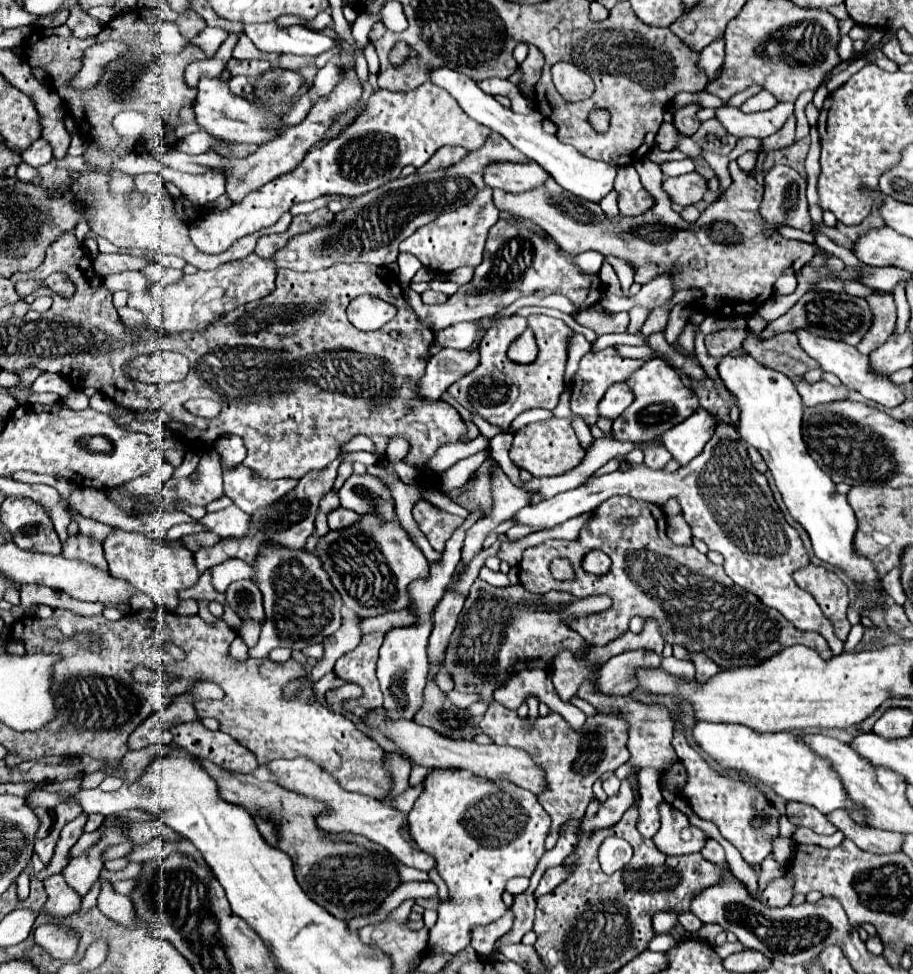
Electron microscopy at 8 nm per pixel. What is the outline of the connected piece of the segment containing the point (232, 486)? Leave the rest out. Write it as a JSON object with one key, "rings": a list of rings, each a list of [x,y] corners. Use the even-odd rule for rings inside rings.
{"rings":[[[245,465],[237,467],[237,471],[225,471],[225,495],[245,513],[253,513],[257,507],[267,507],[281,499],[281,495],[289,493],[297,479],[279,479],[279,481],[265,481],[253,471],[249,471]]]}

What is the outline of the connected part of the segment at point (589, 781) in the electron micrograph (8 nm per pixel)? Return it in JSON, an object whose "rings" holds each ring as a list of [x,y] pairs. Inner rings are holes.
{"rings":[[[491,703],[485,717],[479,721],[479,727],[493,739],[493,743],[521,747],[531,755],[531,759],[537,765],[543,767],[549,789],[543,795],[539,795],[539,803],[543,803],[543,809],[553,819],[545,843],[547,849],[555,847],[559,839],[559,829],[565,821],[585,815],[585,809],[591,801],[593,783],[605,771],[615,771],[619,765],[629,761],[629,749],[627,749],[629,723],[623,719],[621,711],[611,713],[597,711],[593,717],[587,717],[585,725],[579,731],[575,731],[555,711],[549,711],[547,717],[537,717],[531,721],[529,717],[519,719],[517,711],[505,709],[499,703]]]}

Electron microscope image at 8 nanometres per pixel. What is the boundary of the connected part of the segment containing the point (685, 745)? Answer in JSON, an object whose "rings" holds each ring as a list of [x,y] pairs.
{"rings":[[[677,719],[675,721],[675,737],[673,737],[673,749],[683,763],[687,771],[687,781],[681,789],[681,797],[689,803],[693,813],[697,813],[701,819],[711,821],[719,827],[721,835],[739,849],[741,857],[749,865],[761,865],[761,861],[771,853],[771,843],[775,837],[779,837],[779,817],[781,813],[773,807],[773,803],[765,797],[765,793],[741,779],[733,779],[729,775],[719,773],[715,767],[711,767],[687,741],[683,733],[683,725]]]}

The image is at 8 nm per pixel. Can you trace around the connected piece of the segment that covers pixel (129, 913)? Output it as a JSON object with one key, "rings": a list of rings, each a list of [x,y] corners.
{"rings":[[[109,883],[103,885],[97,907],[99,907],[101,913],[105,913],[109,919],[119,921],[119,923],[123,923],[123,925],[127,925],[127,927],[135,927],[131,901],[129,901],[129,899],[121,899],[121,895],[117,895]]]}

